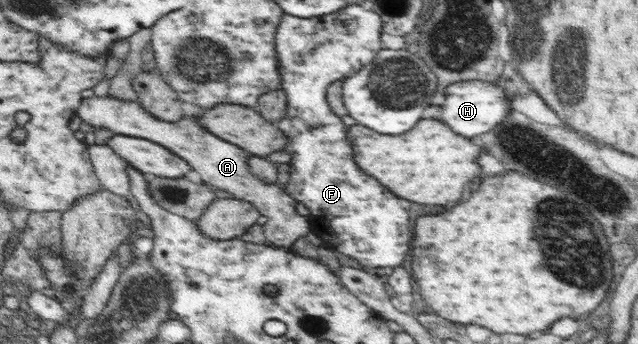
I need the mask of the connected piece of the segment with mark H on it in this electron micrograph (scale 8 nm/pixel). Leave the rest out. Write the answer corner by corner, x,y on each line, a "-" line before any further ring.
481,80
459,81
455,85
451,84
443,92
443,104
440,104
439,119
445,121
455,133
465,135
465,137
475,137
483,135
491,129
495,129
499,123
503,123
509,113
514,111
511,100
507,94
497,88
493,82

